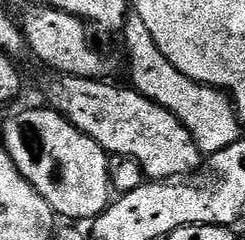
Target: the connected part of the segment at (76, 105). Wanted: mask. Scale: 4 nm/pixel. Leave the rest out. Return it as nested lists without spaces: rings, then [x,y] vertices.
[[[49,75],[45,81],[46,102],[51,103],[52,108],[61,112],[64,117],[69,118],[77,129],[83,129],[87,136],[93,137],[99,147],[103,147],[112,156],[130,157],[139,163],[139,167],[144,171],[146,178],[154,181],[168,181],[170,179],[185,179],[196,174],[203,165],[203,154],[195,143],[195,139],[187,131],[171,111],[159,107],[151,99],[147,99],[143,94],[138,93],[132,87],[120,89],[117,85],[108,85],[110,82],[105,79],[95,77],[66,77],[64,75]]]

